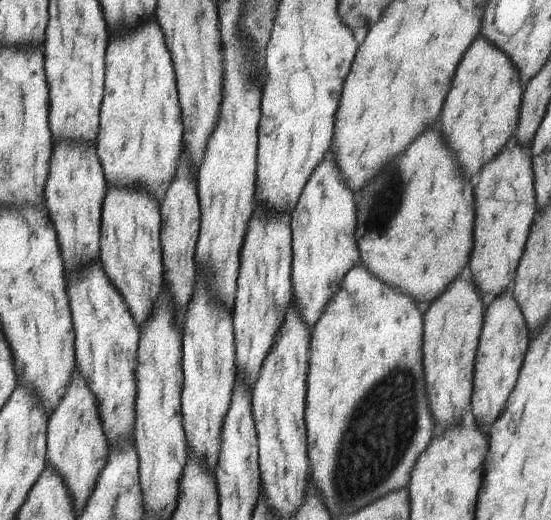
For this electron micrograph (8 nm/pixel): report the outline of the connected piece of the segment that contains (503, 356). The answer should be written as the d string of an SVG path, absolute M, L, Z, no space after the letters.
M510 288L497 295L487 305L473 362L473 394L470 406L474 421L485 434L488 426L501 414L509 393L514 389L527 348L528 331Z

